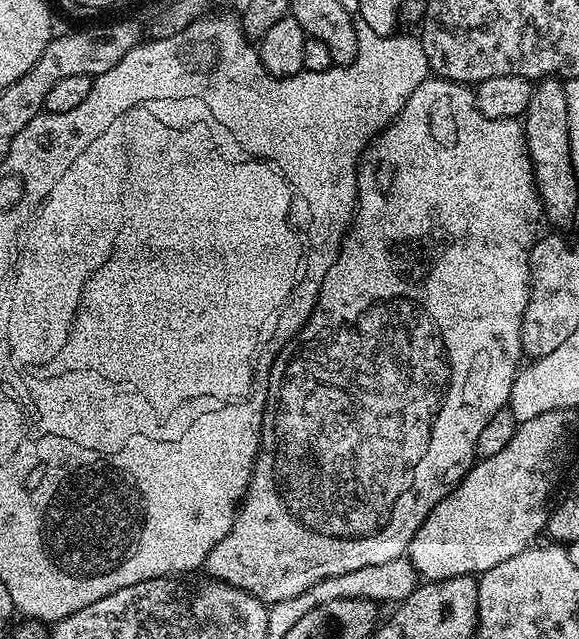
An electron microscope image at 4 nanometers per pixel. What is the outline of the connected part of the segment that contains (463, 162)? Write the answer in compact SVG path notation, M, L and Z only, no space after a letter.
M437 77L424 80L416 89L416 93L412 93L412 97L408 97L404 109L400 109L398 116L390 120L382 134L366 148L358 165L358 206L353 219L350 220L350 228L346 230L346 235L342 239L342 250L339 251L332 269L328 269L328 277L324 277L314 312L310 314L309 321L287 343L277 348L276 354L269 364L268 378L264 383L262 444L254 462L254 472L246 490L246 497L242 500L235 514L232 529L224 537L224 541L220 541L211 549L206 558L204 571L209 578L219 579L222 583L244 589L265 604L273 605L273 603L286 603L289 599L298 599L305 591L309 592L325 579L335 579L338 575L357 575L360 569L364 569L368 565L384 565L384 561L396 561L409 552L412 537L416 537L416 529L420 529L420 525L424 525L430 510L444 497L448 497L448 493L452 493L452 489L474 466L476 441L480 438L484 425L488 425L488 420L491 417L496 417L496 413L509 404L512 381L518 376L520 364L524 359L520 329L524 321L524 309L528 305L528 297L530 296L530 250L533 249L535 238L539 234L538 218L541 220L543 215L542 199L534 184L534 170L522 123L518 119L489 119L484 117L484 113L480 113L478 108L475 92L467 84L454 83L450 79Z

